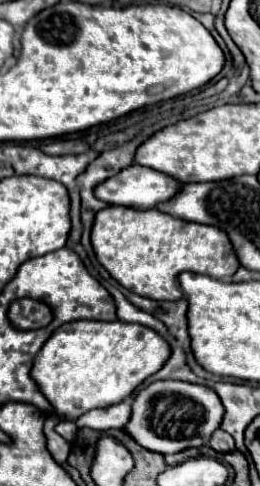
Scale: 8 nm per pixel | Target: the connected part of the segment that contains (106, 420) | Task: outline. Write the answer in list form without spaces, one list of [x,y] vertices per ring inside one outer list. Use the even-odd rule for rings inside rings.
[[[130,402],[114,404],[108,408],[90,410],[84,416],[76,420],[78,428],[92,428],[98,432],[106,432],[110,428],[122,428],[126,424],[126,418],[130,416]]]

